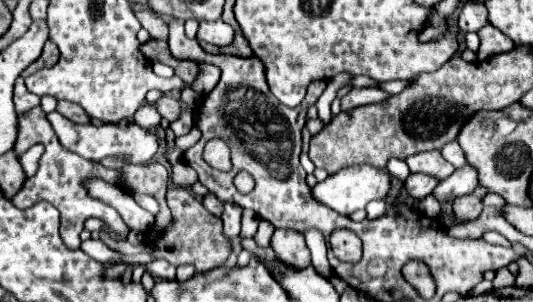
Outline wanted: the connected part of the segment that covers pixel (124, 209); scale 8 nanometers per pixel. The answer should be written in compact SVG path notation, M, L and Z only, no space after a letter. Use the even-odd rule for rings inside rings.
M88 179L84 185L88 185L86 189L90 191L92 197L98 197L100 201L112 205L120 217L124 219L124 223L134 229L134 231L150 231L154 227L154 215L148 213L146 209L142 209L130 193L116 189L114 185L108 185L102 179Z

